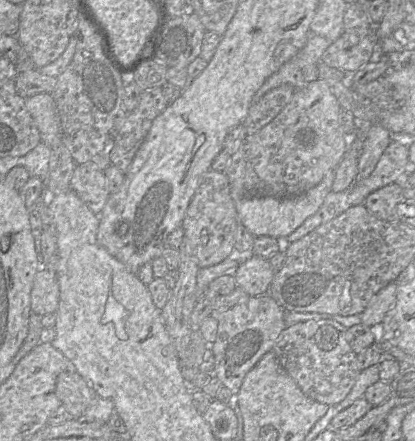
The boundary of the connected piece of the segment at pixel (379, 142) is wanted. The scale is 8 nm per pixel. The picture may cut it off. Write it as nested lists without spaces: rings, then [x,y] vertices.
[[[374,123],[367,132],[358,162],[357,179],[367,178],[395,136],[384,126]]]

